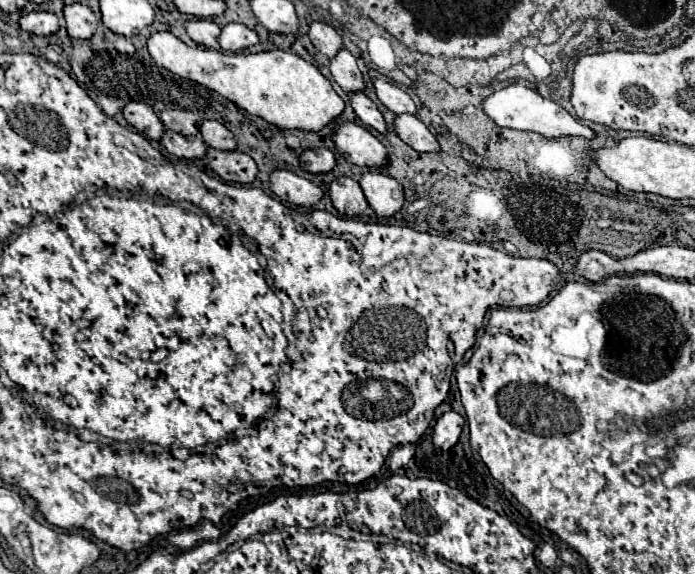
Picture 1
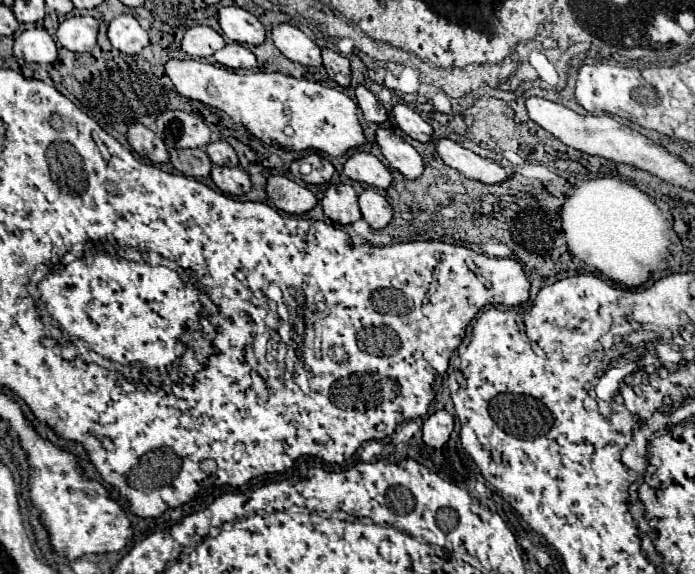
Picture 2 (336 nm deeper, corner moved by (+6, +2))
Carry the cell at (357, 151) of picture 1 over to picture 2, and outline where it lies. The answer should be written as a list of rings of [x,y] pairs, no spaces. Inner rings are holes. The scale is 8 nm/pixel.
[[[368,152],[352,154],[344,164],[344,174],[350,180],[362,182],[374,188],[382,188],[382,190],[386,190],[392,184],[390,170],[374,154],[368,154]]]

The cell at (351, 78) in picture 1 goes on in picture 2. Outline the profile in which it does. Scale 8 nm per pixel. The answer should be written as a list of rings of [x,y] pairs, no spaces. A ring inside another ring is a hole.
[[[356,86],[356,98],[358,98],[358,106],[360,106],[366,122],[384,124],[388,120],[386,108],[376,100],[376,96],[370,90],[366,90],[364,86]]]

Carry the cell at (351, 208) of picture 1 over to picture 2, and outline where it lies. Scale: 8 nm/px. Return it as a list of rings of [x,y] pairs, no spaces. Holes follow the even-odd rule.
[[[330,184],[322,198],[322,210],[330,220],[334,220],[340,226],[352,224],[362,218],[358,196],[348,184]]]

